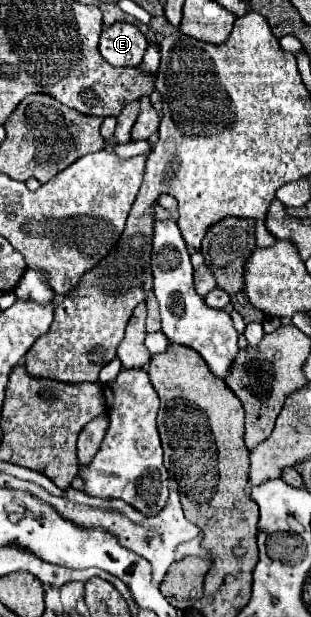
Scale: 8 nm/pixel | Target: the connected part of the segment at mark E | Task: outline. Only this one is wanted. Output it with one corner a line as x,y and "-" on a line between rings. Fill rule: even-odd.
115,22
105,26
99,52
111,66
139,66
147,50
147,40
143,32
129,22

